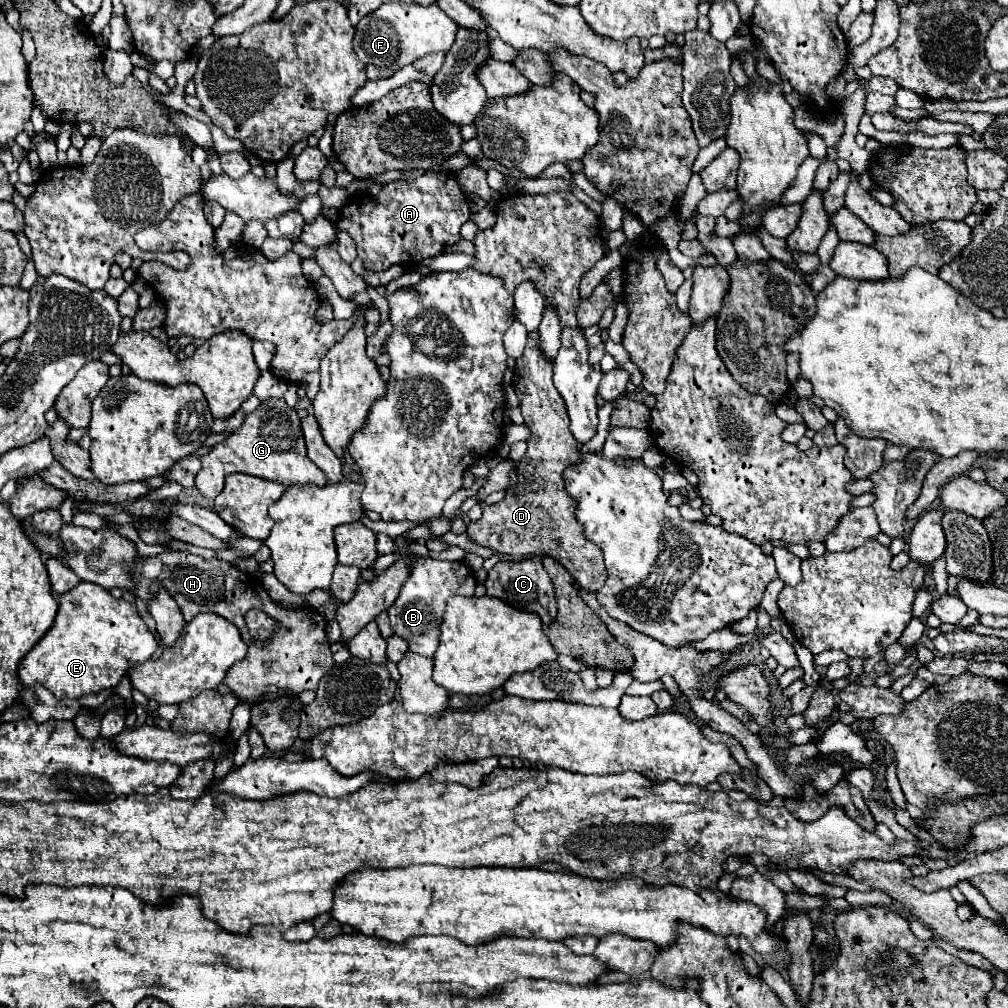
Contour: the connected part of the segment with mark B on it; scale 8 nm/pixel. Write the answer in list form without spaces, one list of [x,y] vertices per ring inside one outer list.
[[[420,557],[416,561],[416,565],[412,567],[412,573],[410,573],[408,581],[404,583],[398,599],[388,609],[392,631],[398,637],[402,637],[414,653],[432,657],[438,647],[438,635],[440,635],[438,627],[442,623],[446,599],[452,593],[470,597],[470,595],[474,595],[474,587],[476,587],[474,573],[462,561],[438,561],[438,559],[430,559],[430,557],[424,557],[424,559]]]

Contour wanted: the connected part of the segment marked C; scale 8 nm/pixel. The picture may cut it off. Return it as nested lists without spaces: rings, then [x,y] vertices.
[[[530,557],[524,561],[500,561],[488,571],[488,579],[484,585],[488,589],[488,595],[500,597],[508,605],[514,605],[516,609],[536,613],[544,625],[556,621],[558,611],[556,611],[554,585],[542,567],[542,557]]]

